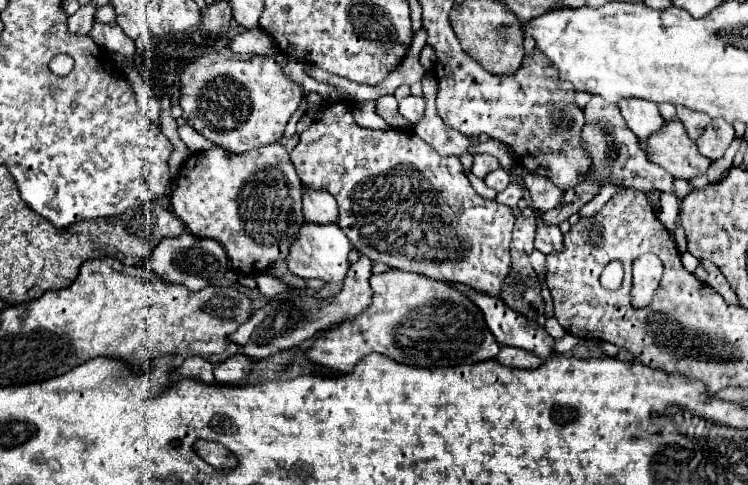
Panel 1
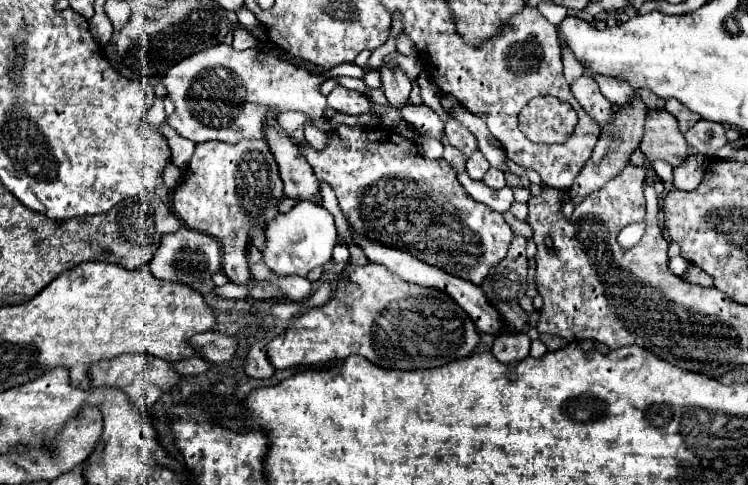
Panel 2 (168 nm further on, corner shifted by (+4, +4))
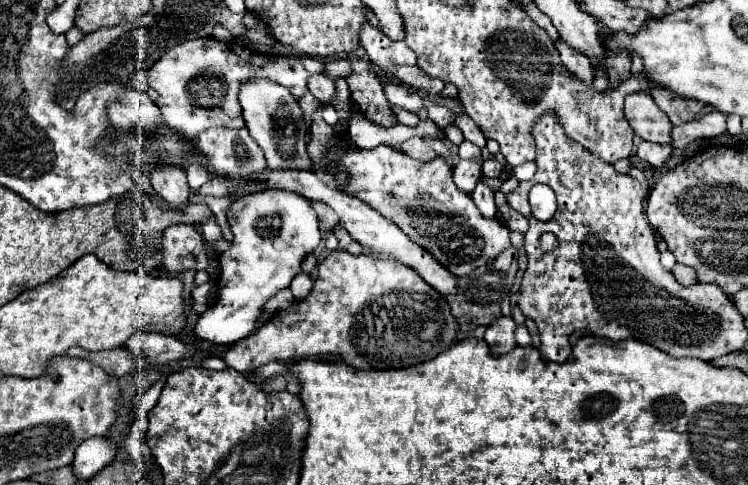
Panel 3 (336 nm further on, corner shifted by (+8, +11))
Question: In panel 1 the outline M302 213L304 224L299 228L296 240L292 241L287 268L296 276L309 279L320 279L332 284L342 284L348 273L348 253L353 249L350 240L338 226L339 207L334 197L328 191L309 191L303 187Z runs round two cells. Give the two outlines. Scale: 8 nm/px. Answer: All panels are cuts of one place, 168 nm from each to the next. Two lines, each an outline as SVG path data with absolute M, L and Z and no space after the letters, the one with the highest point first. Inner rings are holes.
M303 187L302 213L305 221L317 224L337 223L339 207L328 191L309 191Z
M304 221L296 235L296 240L292 241L288 257L286 257L287 268L296 276L309 279L320 279L332 284L342 284L348 273L349 262L348 253L353 249L350 240L344 235L337 223L317 224Z

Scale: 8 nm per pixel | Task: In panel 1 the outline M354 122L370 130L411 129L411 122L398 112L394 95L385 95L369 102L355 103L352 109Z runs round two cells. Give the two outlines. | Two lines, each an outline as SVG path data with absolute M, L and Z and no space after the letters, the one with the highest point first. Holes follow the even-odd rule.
M385 95L373 100L376 114L392 125L393 129L407 131L411 129L411 122L405 120L398 112L398 104L394 95Z
M373 101L355 103L352 109L352 115L354 122L361 126L361 128L367 128L370 130L391 130L392 125L387 124L386 120L378 116L373 107Z

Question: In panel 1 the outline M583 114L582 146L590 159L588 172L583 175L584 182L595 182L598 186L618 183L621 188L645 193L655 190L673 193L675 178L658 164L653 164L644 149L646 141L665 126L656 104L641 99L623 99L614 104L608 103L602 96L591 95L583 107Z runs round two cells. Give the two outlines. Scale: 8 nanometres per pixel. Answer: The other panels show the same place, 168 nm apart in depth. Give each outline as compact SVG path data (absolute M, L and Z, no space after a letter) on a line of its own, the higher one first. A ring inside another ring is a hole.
M591 95L589 101L583 107L583 114L585 123L583 129L581 129L582 146L585 147L586 154L589 155L590 159L588 172L583 175L584 182L595 182L598 186L618 183L621 188L633 188L635 191L645 193L651 193L655 190L662 193L673 193L673 180L675 178L670 173L665 172L664 168L658 164L653 164L648 159L644 144L638 141L632 130L625 124L617 104L608 103L602 96Z
M623 99L617 103L617 106L625 124L642 144L645 144L652 135L665 126L657 105L649 100Z

